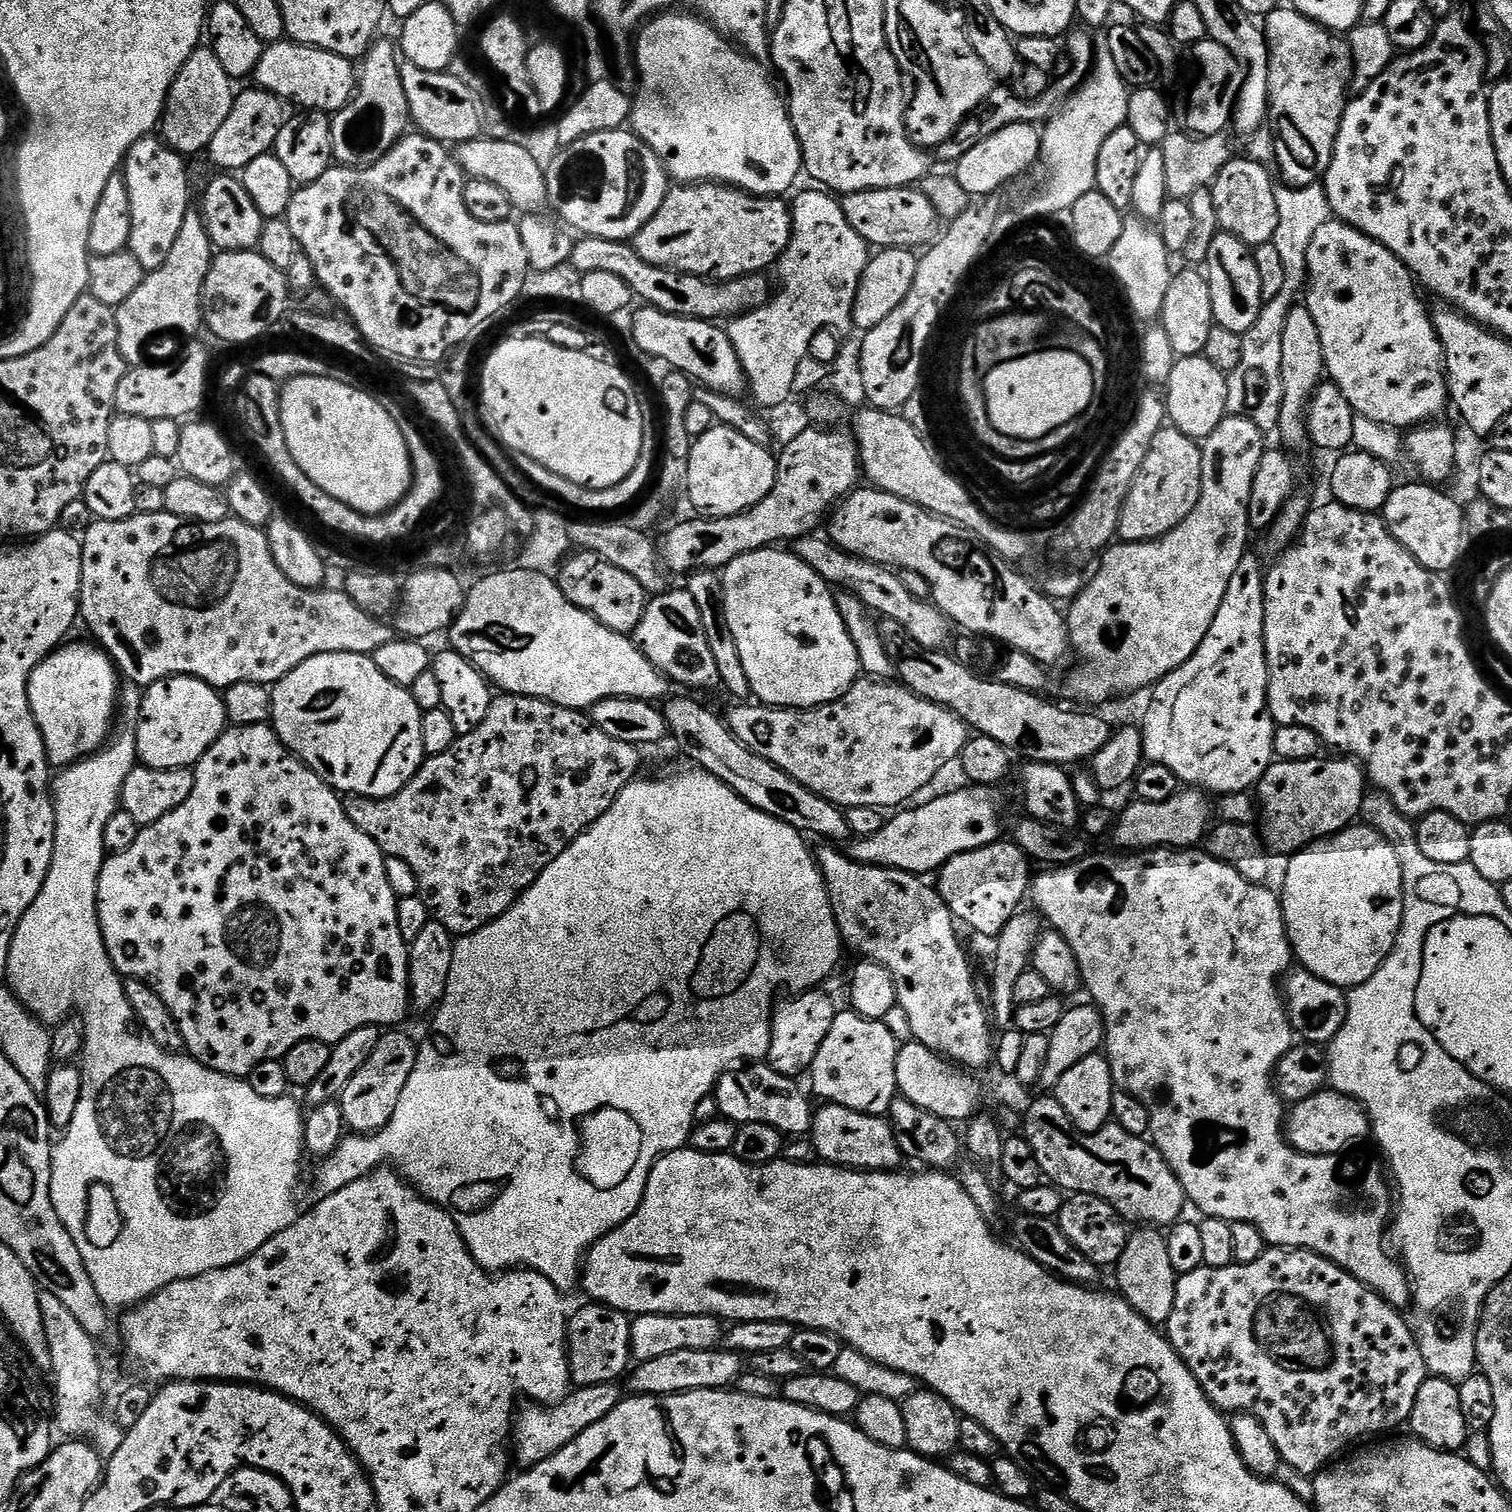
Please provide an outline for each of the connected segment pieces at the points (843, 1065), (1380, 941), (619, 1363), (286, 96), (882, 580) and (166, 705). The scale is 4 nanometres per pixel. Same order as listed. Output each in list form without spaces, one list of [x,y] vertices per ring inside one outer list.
[[[851,1010],[837,1011],[830,1032],[826,1034],[826,1038],[823,1038],[810,1067],[813,1088],[811,1091],[813,1093],[816,1091],[821,1096],[819,1098],[821,1101],[846,1106],[850,1110],[858,1110],[862,1114],[884,1116],[898,1095],[896,1063],[901,1047],[901,1041],[896,1040],[894,1034],[890,1034],[884,1021],[862,1018],[857,1012]]]
[[[1349,826],[1295,853],[1284,872],[1284,892],[1279,893],[1288,940],[1299,967],[1345,990],[1357,988],[1374,978],[1382,962],[1386,962],[1394,950],[1404,913],[1402,866],[1396,848],[1390,846],[1382,833],[1367,826],[1356,827]]]
[[[595,1302],[573,1311],[568,1322],[568,1358],[573,1385],[585,1388],[619,1381],[619,1376],[623,1377],[629,1371],[634,1360],[632,1320],[628,1313]]]
[[[285,38],[278,44],[265,47],[254,80],[264,91],[274,93],[289,105],[297,104],[297,109],[335,114],[342,111],[356,95],[358,72],[353,61],[344,56]]]
[[[820,534],[801,536],[794,544],[794,555],[802,562],[806,562],[806,566],[810,566],[814,574],[818,574],[830,586],[854,593],[877,617],[898,622],[898,626],[904,628],[904,633],[924,648],[940,650],[945,647],[944,643],[948,639],[949,641],[953,639],[954,624],[948,615],[935,604],[914,598],[914,594],[910,594],[910,590],[902,586],[899,571],[883,564],[861,560],[859,556],[851,556],[849,552],[843,552],[836,547],[831,539],[821,536]]]
[[[167,676],[142,692],[140,721],[136,723],[139,763],[154,770],[192,768],[214,746],[228,724],[224,697],[197,676]]]

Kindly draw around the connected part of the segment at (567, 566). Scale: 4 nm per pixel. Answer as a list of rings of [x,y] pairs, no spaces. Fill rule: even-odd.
[[[580,550],[575,554],[564,560],[558,573],[558,583],[565,598],[582,611],[591,614],[595,620],[602,622],[602,626],[610,630],[625,634],[635,633],[650,599],[637,578],[626,574],[626,570],[612,566],[594,552]]]

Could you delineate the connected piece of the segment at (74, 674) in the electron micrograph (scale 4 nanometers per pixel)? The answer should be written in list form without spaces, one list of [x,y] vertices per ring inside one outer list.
[[[65,643],[46,657],[30,674],[28,683],[28,701],[34,714],[36,724],[40,727],[44,749],[48,755],[49,765],[53,769],[63,770],[93,756],[108,743],[109,735],[118,716],[118,697],[122,684],[116,681],[118,669],[112,663],[112,657],[95,643]]]

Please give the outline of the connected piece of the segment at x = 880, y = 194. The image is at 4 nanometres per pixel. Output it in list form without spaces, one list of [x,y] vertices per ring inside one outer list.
[[[916,186],[845,192],[842,196],[842,205],[850,225],[876,250],[920,250],[931,245],[942,228],[942,219],[938,210],[934,208],[934,203],[930,202],[930,198]]]

